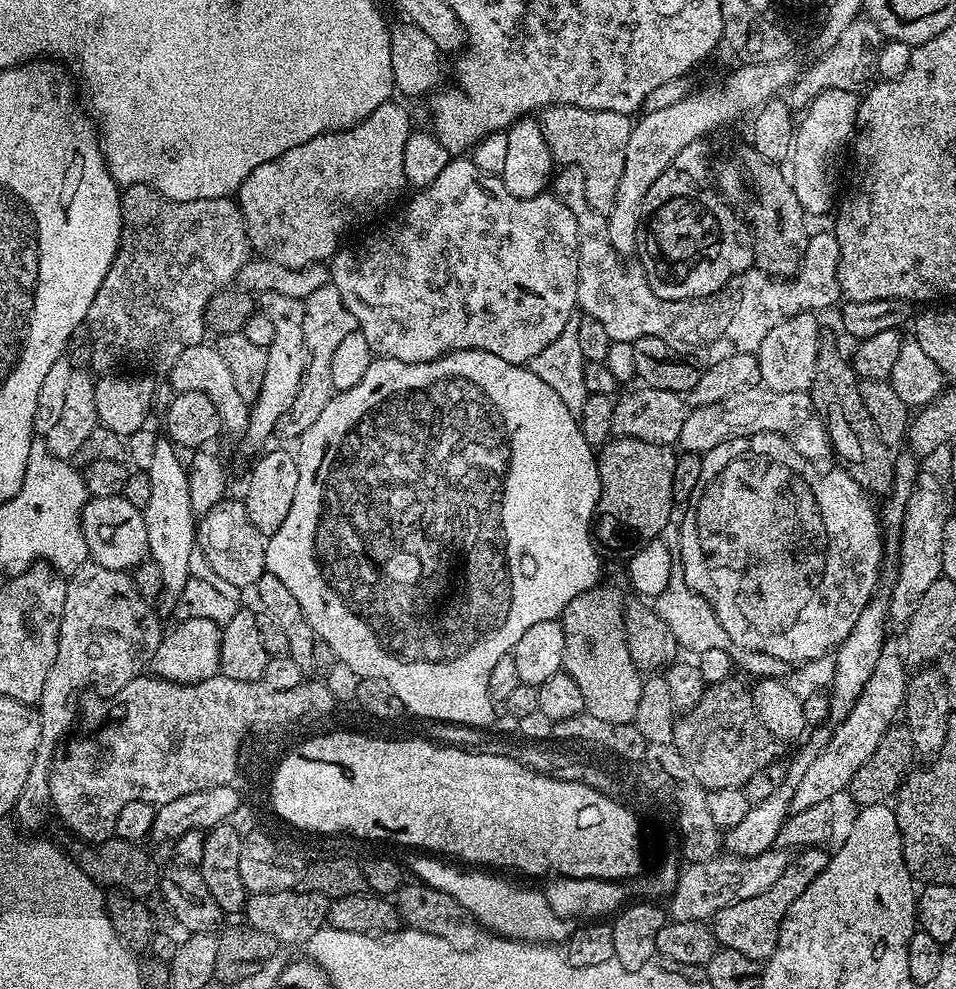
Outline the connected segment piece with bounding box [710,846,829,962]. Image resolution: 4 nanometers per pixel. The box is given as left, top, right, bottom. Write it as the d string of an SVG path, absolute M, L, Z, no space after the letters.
M808 846L799 853L800 857L793 859L782 870L778 882L770 886L770 890L762 890L762 894L754 894L754 898L746 898L742 902L734 902L730 906L722 906L720 910L710 917L710 927L716 936L717 945L720 948L729 948L738 950L738 954L746 954L746 958L754 958L758 961L767 960L770 954L774 954L778 934L780 933L780 924L784 921L784 915L790 910L818 874L828 865L829 853L820 846Z

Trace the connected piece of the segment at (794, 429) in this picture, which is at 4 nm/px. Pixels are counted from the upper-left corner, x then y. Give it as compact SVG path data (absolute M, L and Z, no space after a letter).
M753 389L751 404L760 404L760 408L753 411L760 412L760 416L752 416L749 433L773 432L786 438L792 438L796 449L804 458L811 462L814 470L828 475L835 469L835 449L831 445L830 434L825 423L816 415L811 393L807 392L773 392L767 389Z

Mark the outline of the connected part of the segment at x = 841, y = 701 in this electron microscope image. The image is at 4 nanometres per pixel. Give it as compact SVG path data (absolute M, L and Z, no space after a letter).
M915 455L895 457L896 478L892 482L892 491L887 493L884 509L881 507L878 512L878 519L882 525L882 539L884 542L884 559L880 562L880 577L876 583L876 595L870 598L866 610L858 616L858 622L854 624L854 630L835 649L836 665L832 668L831 697L831 719L839 722L844 715L852 708L853 702L860 697L866 682L870 682L870 674L874 674L874 666L878 666L878 658L882 654L886 637L884 627L890 624L888 607L894 586L898 582L900 573L900 537L904 530L904 515L908 506L908 499L912 493L912 486L916 482L918 463Z

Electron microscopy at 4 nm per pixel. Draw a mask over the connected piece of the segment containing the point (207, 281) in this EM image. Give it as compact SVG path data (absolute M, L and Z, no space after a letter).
M129 184L123 189L120 204L120 248L114 262L110 262L110 270L106 270L106 278L102 278L102 286L98 286L98 294L94 294L94 302L90 302L86 321L86 332L88 328L92 335L92 364L100 374L119 369L116 367L123 360L149 373L168 374L190 346L205 339L206 306L214 294L235 281L245 259L253 255L252 244L244 230L239 203L227 196L178 202L161 196L149 184Z

